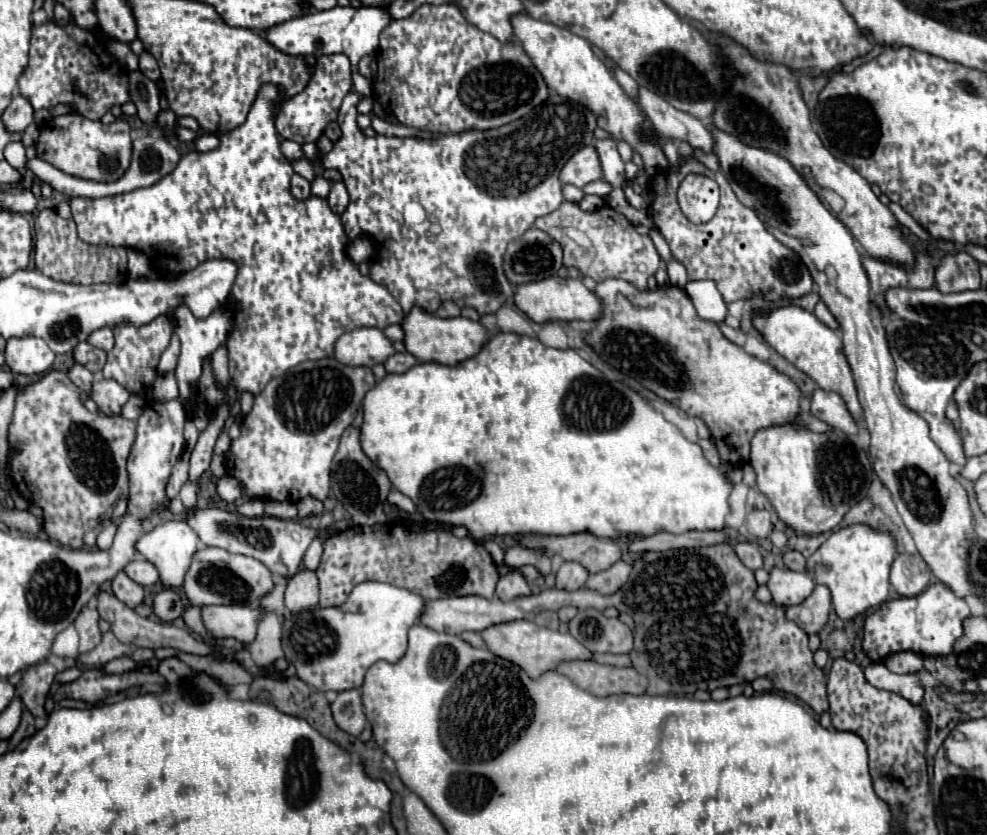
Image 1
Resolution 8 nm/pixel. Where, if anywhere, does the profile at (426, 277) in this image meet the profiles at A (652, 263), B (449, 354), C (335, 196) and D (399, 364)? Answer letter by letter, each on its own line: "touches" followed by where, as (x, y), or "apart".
A: touches (548, 213)
B: touches (421, 307)
C: touches (348, 195)
D: apart

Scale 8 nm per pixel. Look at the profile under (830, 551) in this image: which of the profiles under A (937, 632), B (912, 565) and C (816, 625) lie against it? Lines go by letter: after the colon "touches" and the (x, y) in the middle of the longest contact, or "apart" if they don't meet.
A: touches (877, 606)
B: touches (889, 573)
C: touches (829, 591)

